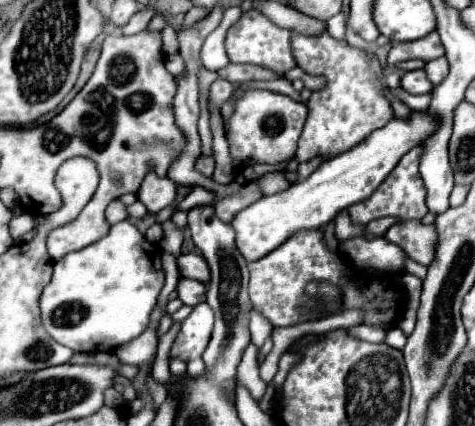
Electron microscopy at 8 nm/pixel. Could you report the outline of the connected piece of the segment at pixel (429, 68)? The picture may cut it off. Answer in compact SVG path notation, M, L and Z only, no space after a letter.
M445 57L427 61L423 69L425 69L425 73L427 73L427 77L429 77L429 81L431 81L433 85L441 83L441 81L447 77L447 73L449 73L449 65L447 65L447 59L445 59Z

